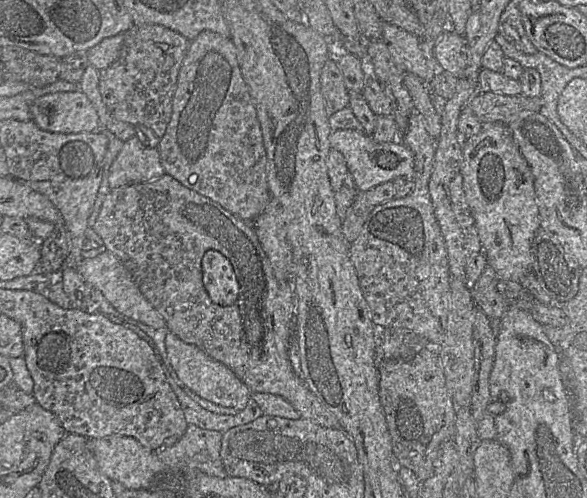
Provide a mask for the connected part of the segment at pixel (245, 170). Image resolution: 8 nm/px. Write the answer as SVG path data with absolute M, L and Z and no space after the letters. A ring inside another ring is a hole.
M202 31L189 41L172 98L171 118L157 146L165 174L183 186L221 205L224 209L253 222L267 207L271 194L267 183L267 156L261 125L237 60L231 38Z

